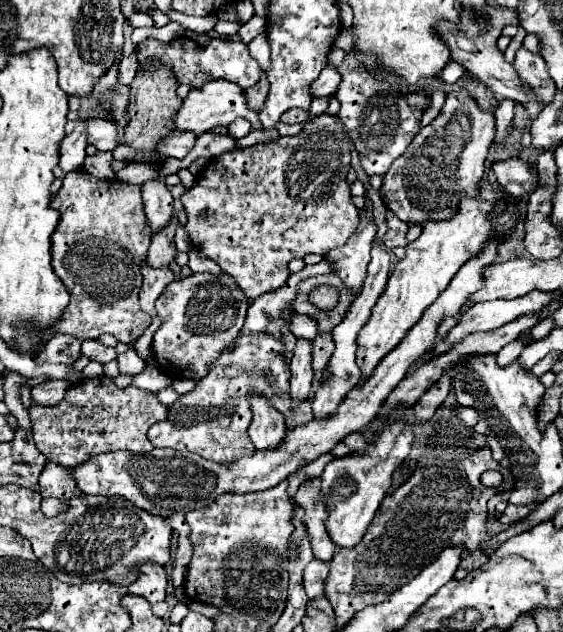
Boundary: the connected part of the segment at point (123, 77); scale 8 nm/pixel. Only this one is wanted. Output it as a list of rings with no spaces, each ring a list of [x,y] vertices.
[[[135,54],[124,57],[119,66],[118,83],[129,86],[138,71],[139,62]]]

